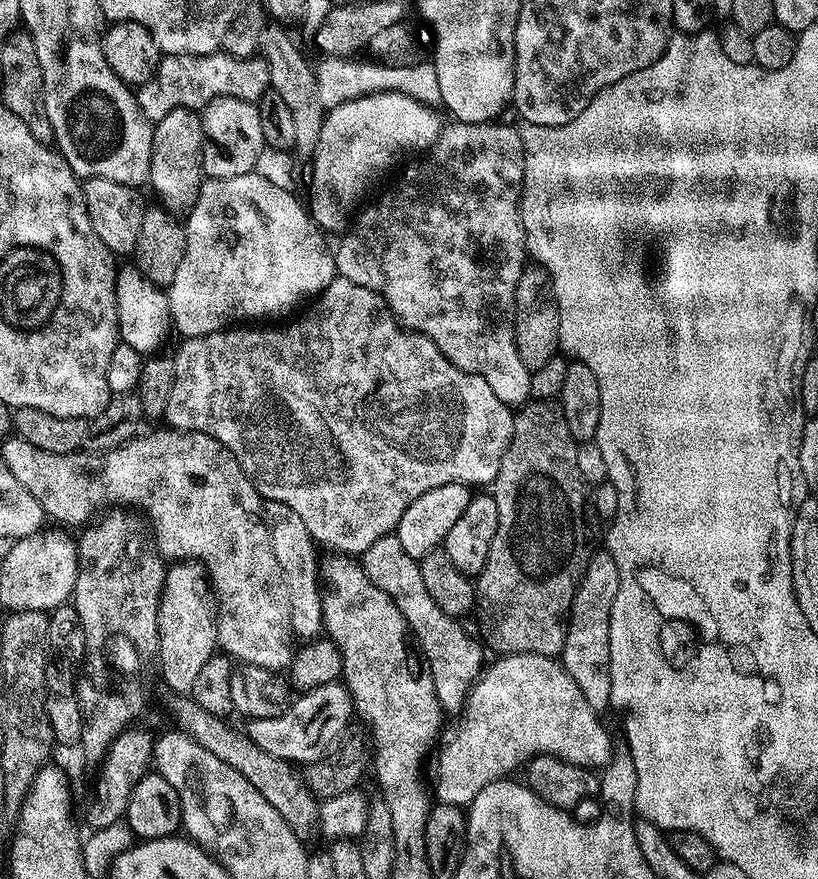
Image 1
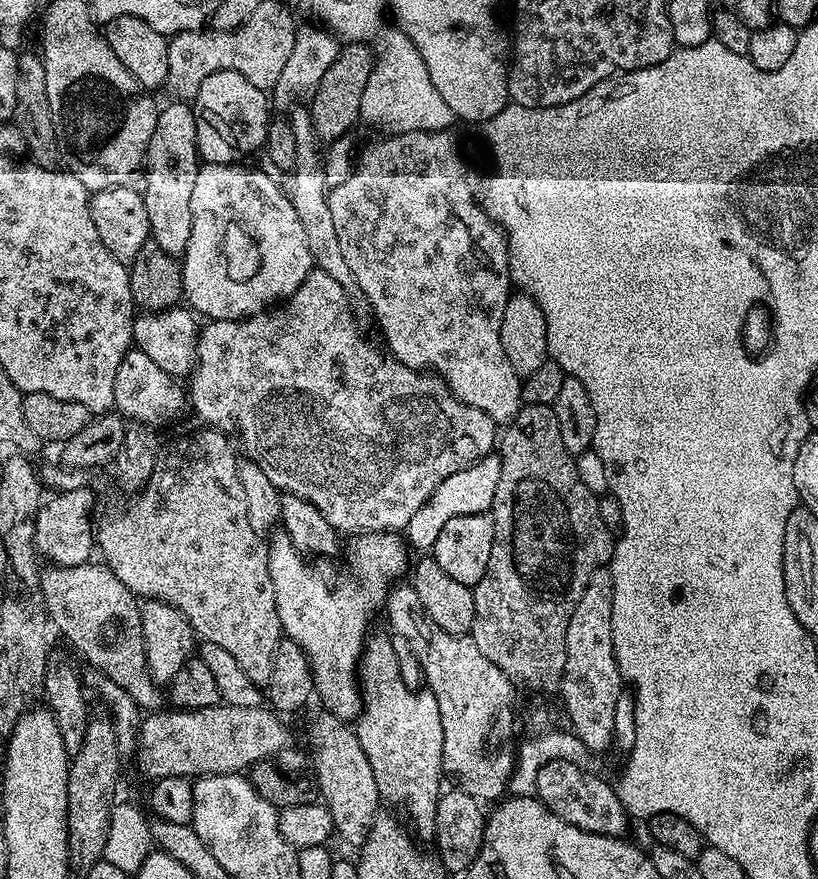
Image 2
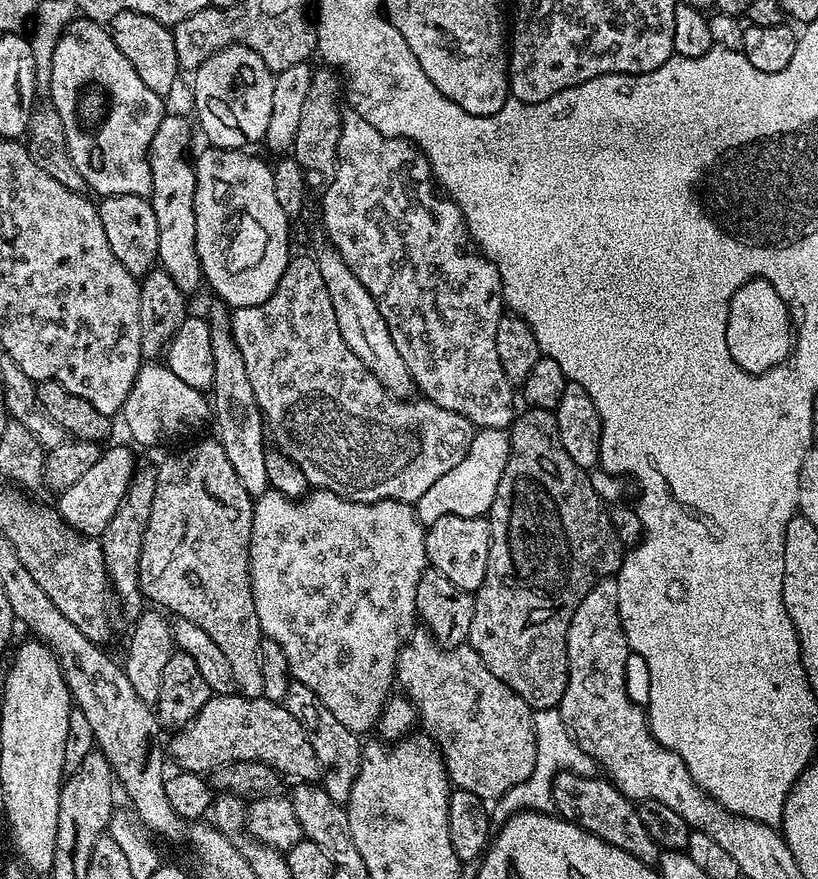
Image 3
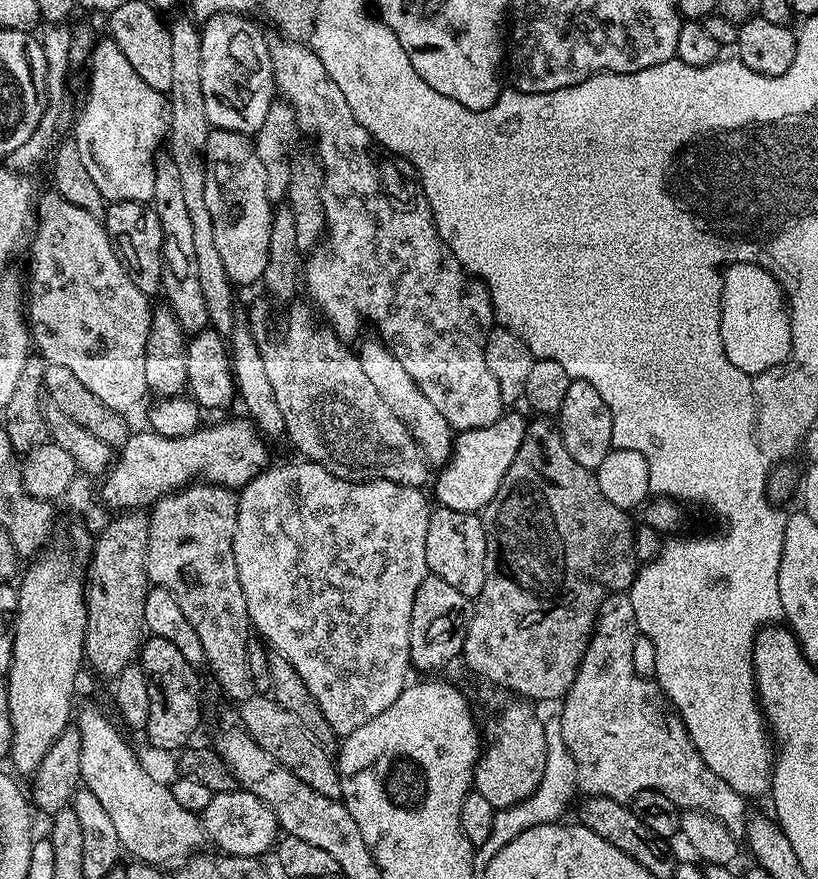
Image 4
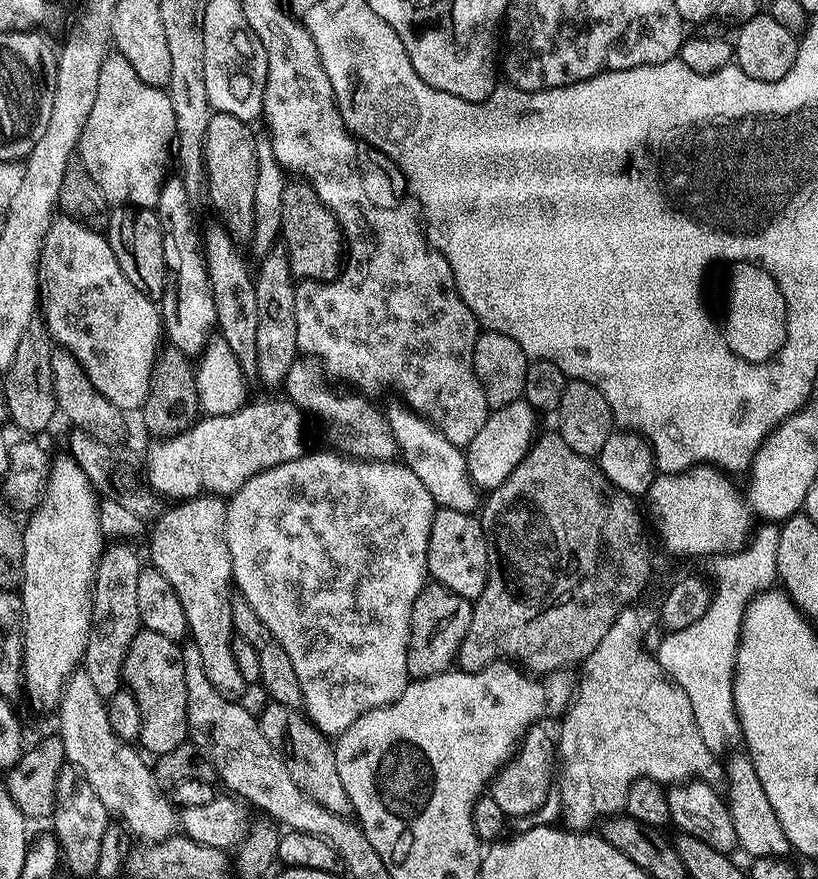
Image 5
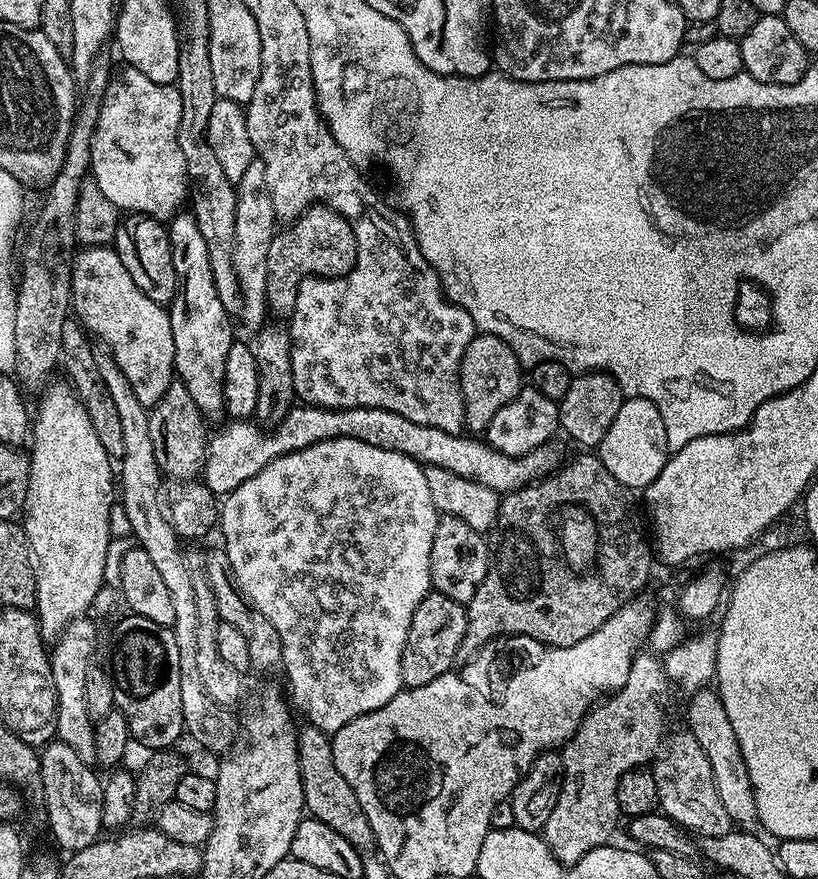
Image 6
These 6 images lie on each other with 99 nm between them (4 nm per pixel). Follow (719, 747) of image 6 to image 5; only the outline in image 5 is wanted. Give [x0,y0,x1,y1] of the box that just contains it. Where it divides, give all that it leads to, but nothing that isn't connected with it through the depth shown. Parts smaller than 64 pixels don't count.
[723,754,790,857]

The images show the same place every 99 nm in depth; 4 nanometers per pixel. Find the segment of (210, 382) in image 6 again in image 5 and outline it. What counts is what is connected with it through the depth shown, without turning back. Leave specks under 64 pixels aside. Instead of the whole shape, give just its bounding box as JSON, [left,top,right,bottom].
[154,174,217,358]

